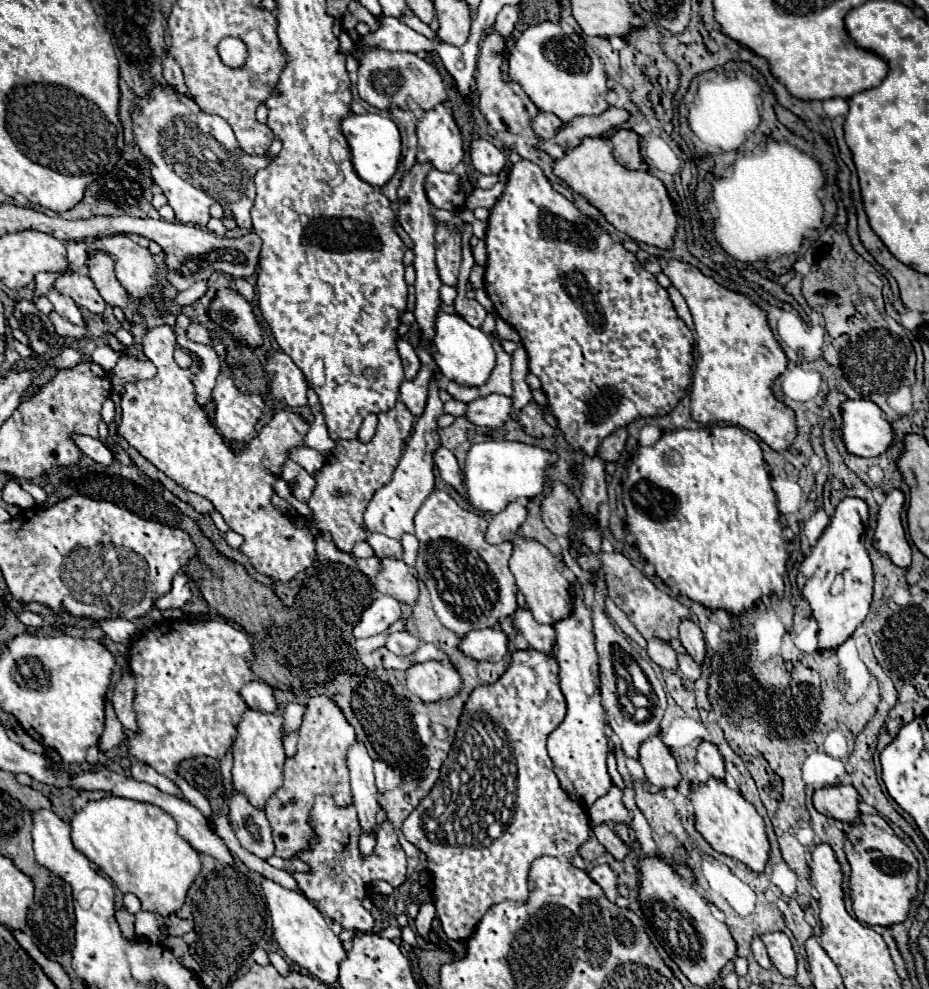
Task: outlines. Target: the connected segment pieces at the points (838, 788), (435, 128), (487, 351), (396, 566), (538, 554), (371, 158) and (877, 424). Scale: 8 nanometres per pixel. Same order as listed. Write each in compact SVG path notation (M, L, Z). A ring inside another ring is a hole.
M830 785L816 789L812 795L812 803L818 813L834 817L838 821L858 823L858 791L852 785Z
M436 105L418 119L416 137L418 163L430 163L434 169L450 173L464 157L460 129L444 105Z
M438 311L434 317L434 339L422 337L420 343L428 349L440 373L448 381L456 381L460 385L468 385L468 387L484 385L496 365L496 353L494 353L490 337L484 335L480 329L468 325L460 315Z
M378 557L380 567L374 577L374 585L380 593L412 605L418 595L418 581L412 569L394 557Z
M516 535L512 539L514 551L510 557L510 573L516 579L516 587L518 591L524 595L528 609L532 611L534 619L538 623L546 623L552 625L564 617L570 615L572 611L572 597L570 597L570 583L564 577L564 563L554 557L544 545L540 545L538 541L524 537L524 535Z
M350 113L348 117L342 119L340 131L344 133L350 145L352 165L358 177L372 187L382 187L394 175L398 161L400 161L400 131L396 123L376 113L364 113L364 115Z
M848 399L840 405L842 441L852 455L880 455L892 441L892 427L868 399Z

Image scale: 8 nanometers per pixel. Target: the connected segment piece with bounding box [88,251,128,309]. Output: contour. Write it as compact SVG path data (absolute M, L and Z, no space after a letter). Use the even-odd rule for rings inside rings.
M94 251L88 259L88 277L108 305L116 305L122 309L128 305L128 293L114 275L114 263L110 255Z

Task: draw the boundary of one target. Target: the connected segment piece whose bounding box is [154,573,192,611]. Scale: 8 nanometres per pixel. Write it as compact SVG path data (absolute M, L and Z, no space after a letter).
M178 573L178 575L174 577L174 581L172 581L172 589L170 589L166 595L158 597L154 605L156 605L160 611L184 607L184 603L192 597L190 585L192 585L192 579L190 579L186 573Z

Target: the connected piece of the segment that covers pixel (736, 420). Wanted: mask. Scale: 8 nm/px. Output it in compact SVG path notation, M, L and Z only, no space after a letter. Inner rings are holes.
M660 259L658 261L662 267L662 273L666 273L672 281L672 285L682 293L686 299L692 319L694 319L694 329L698 335L698 359L696 359L696 369L692 375L692 389L690 389L690 413L692 419L708 425L714 421L724 421L736 427L742 427L754 435L758 435L766 445L770 445L776 451L784 451L790 441L796 435L796 425L794 425L794 411L788 409L784 403L780 403L772 395L772 381L784 373L786 369L786 355L778 341L774 339L766 315L752 305L748 295L732 293L718 285L714 279L704 277L696 267L674 261L674 259Z

